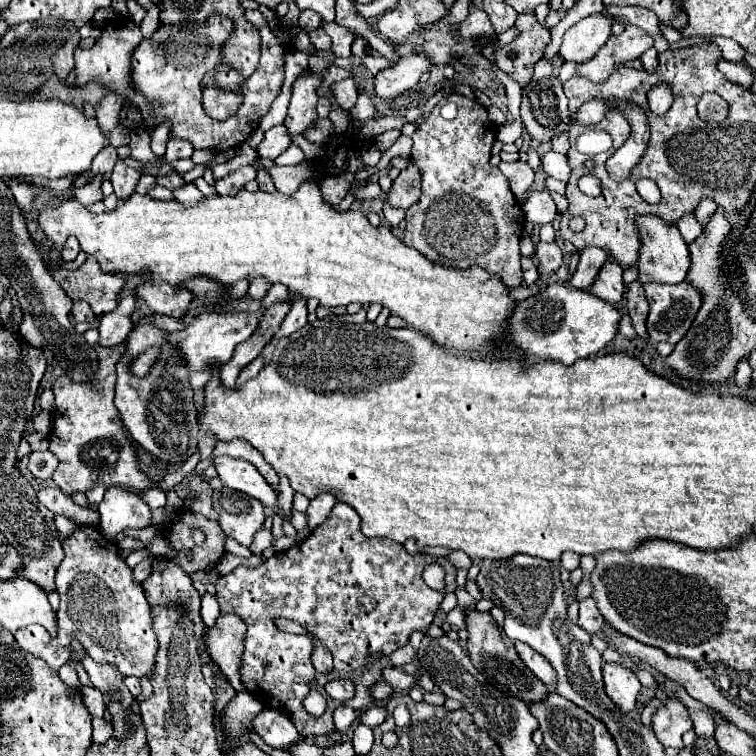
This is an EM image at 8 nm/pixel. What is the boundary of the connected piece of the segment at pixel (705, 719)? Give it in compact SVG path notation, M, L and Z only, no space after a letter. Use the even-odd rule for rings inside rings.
M675 688L673 694L675 694L675 698L677 698L679 702L683 702L683 706L687 708L687 712L689 712L689 716L691 716L691 720L693 720L695 734L701 736L701 738L713 738L713 734L715 734L713 712L711 712L707 706L703 706L699 700L691 698L691 696L685 692L685 688Z

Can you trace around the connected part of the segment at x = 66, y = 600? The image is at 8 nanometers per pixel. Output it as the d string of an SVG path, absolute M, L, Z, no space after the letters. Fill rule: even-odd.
M77 526L77 530L63 542L65 558L61 566L57 568L57 592L61 596L61 604L57 610L57 622L59 622L59 634L51 638L47 632L43 632L41 626L25 626L15 632L15 642L23 652L35 654L43 658L49 666L58 671L59 666L65 662L65 646L71 642L71 638L79 638L83 642L87 654L97 664L113 664L123 676L137 676L137 678L151 678L153 676L153 664L155 664L155 650L159 646L155 632L153 632L153 620L151 620L151 606L147 604L147 598L143 598L143 588L133 584L133 572L125 564L123 558L119 558L117 546L113 542L107 542L103 534L93 526Z

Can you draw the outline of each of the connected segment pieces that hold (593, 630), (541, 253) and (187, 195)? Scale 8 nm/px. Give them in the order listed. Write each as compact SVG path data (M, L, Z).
M593 598L581 600L579 606L581 606L581 610L579 610L579 626L585 628L589 634L597 634L603 628L603 616L599 614Z
M539 242L535 246L535 258L539 274L551 274L561 266L561 248L557 242Z
M185 182L181 188L173 190L173 196L175 196L175 200L183 202L183 206L195 206L195 202L199 202L199 198L203 198L203 194L195 188L193 182L189 182L189 184Z

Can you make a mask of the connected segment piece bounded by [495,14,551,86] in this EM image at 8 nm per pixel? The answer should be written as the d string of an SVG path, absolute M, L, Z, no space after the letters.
M519 14L515 28L519 28L521 34L519 34L511 44L499 48L495 60L497 60L499 68L501 68L509 78L513 78L519 86L525 86L525 84L533 78L533 66L535 66L535 62L543 56L543 50L545 50L545 46L549 44L551 38L549 38L549 30L547 30L543 24L537 22L535 14Z

